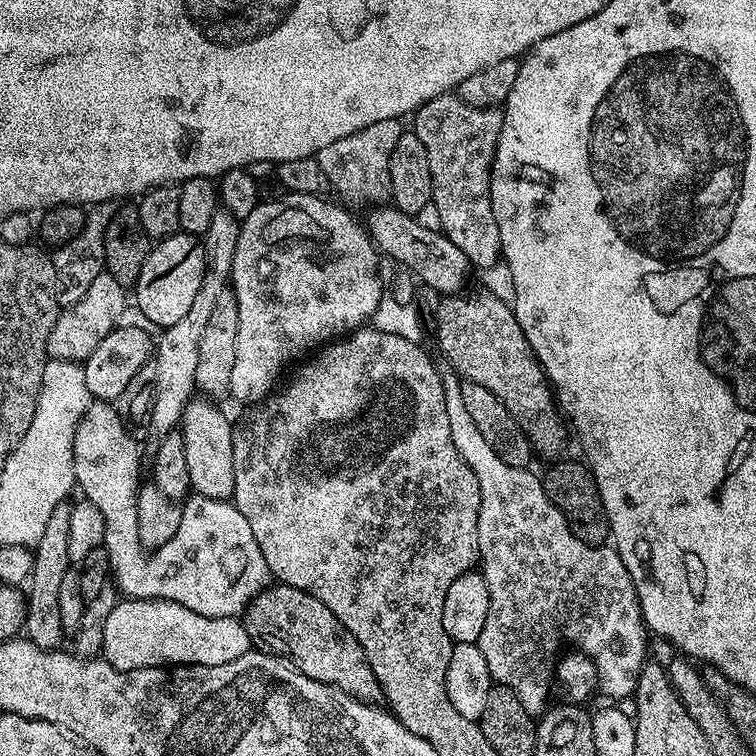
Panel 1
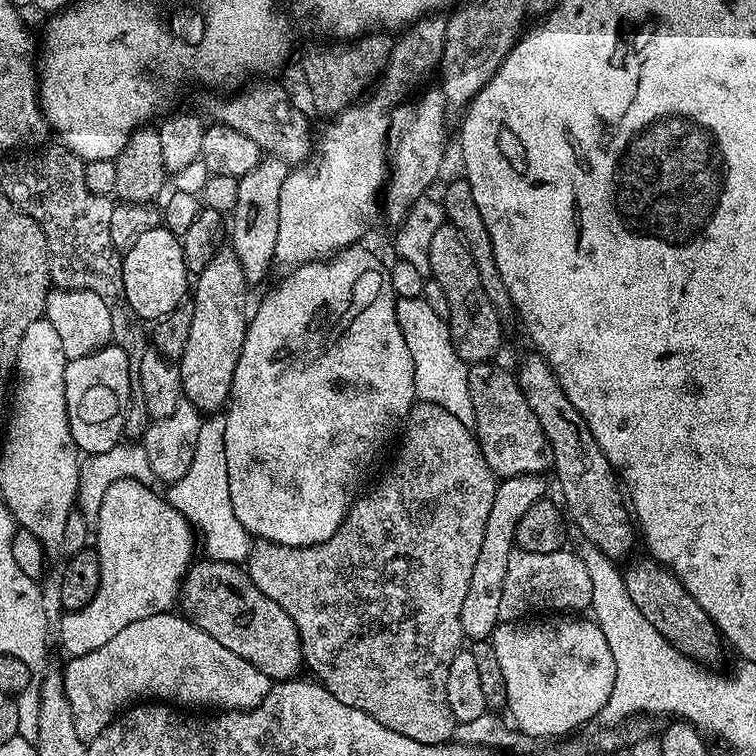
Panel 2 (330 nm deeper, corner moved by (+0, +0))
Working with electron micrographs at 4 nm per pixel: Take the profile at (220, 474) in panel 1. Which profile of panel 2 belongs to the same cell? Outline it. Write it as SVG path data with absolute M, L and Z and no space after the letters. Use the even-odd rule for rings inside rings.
M225 246L214 254L210 266L195 277L190 292L194 306L194 322L190 326L190 338L186 338L186 350L178 361L184 396L201 413L219 413L232 395L234 366L242 354L242 342L250 319L247 292L250 285L238 258L231 247Z

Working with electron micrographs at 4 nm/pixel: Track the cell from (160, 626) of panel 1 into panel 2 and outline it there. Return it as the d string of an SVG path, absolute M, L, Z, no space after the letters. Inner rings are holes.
M172 612L130 622L130 626L118 630L106 646L98 646L98 650L90 650L90 654L71 657L67 662L69 664L62 668L66 698L70 702L70 714L74 714L74 730L78 730L78 738L85 742L98 738L98 734L114 723L122 710L137 702L167 702L173 706L196 708L192 710L243 712L257 708L268 697L270 687L268 676L262 674L262 670L238 658L234 650L226 650L222 642L210 638L210 634L185 620L183 615Z

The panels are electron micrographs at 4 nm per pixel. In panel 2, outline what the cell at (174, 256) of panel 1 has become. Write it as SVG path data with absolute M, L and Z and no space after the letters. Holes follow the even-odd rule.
M161 226L146 230L146 234L142 234L142 238L138 238L138 242L134 242L134 246L123 253L120 265L128 305L141 320L158 321L170 314L170 310L185 303L190 292L190 273L182 254L180 237L170 229Z

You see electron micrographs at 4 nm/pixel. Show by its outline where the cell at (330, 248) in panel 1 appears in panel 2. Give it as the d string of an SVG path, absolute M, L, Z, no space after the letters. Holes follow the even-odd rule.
M353 246L344 248L341 252L334 256L327 257L322 260L311 260L309 264L300 264L298 267L291 269L287 273L288 277L261 302L260 305L255 305L254 311L251 313L248 329L246 330L246 338L242 342L242 354L238 358L238 366L234 366L234 378L232 379L232 395L226 405L226 411L223 413L225 418L225 448L226 448L226 467L229 475L230 486L230 501L234 506L234 515L238 518L238 522L242 524L248 532L249 537L255 538L257 541L269 540L275 544L282 546L290 546L291 548L305 548L306 546L314 546L326 542L338 530L338 526L342 526L342 522L346 518L349 508L356 503L361 495L364 483L368 480L368 471L372 468L372 463L376 460L376 455L383 450L388 444L388 439L392 435L397 435L398 429L403 421L407 420L408 413L412 411L417 403L418 397L416 387L414 386L414 358L410 358L410 346L406 346L406 338L402 338L402 330L396 321L396 301L398 299L396 292L391 286L391 274L389 265L380 261L372 252L367 252L366 249L360 248L364 246Z

